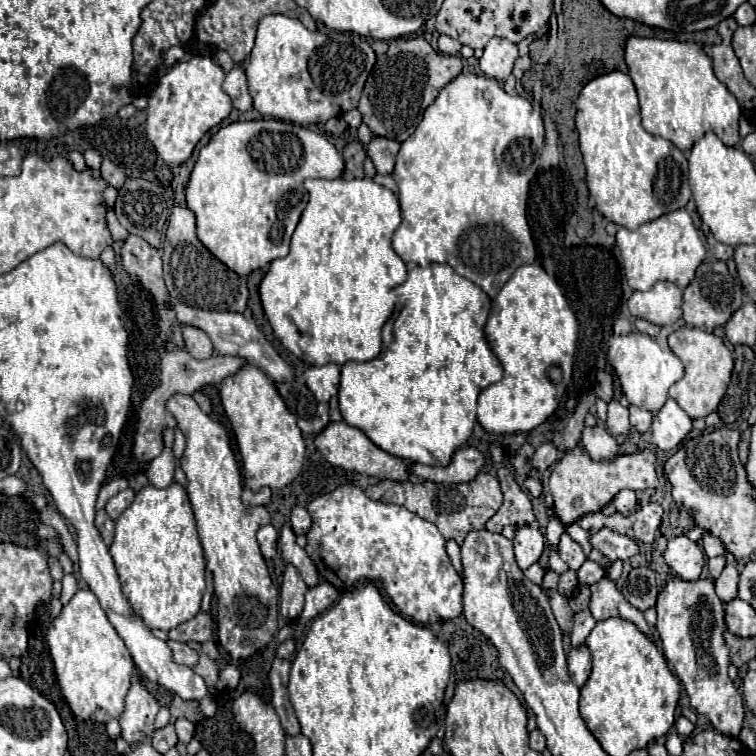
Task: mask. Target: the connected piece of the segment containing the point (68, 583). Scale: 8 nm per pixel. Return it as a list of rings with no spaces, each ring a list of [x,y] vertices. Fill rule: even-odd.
[[[64,575],[64,579],[62,579],[62,595],[60,595],[62,605],[66,605],[72,599],[76,589],[78,589],[76,587],[76,577],[74,575]]]

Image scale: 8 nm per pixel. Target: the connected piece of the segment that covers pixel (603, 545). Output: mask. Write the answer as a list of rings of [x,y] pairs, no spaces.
[[[606,527],[596,531],[590,537],[590,543],[592,543],[594,549],[602,551],[608,557],[610,566],[612,561],[616,561],[616,559],[628,559],[628,557],[638,553],[638,545],[636,545],[634,539],[630,539],[626,535],[620,535],[620,533],[614,533],[614,531],[606,529]]]

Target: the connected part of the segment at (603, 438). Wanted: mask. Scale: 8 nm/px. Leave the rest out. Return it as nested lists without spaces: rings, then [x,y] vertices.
[[[600,425],[584,429],[584,433],[582,433],[582,447],[588,451],[588,455],[594,461],[612,459],[612,457],[620,455],[618,441]]]

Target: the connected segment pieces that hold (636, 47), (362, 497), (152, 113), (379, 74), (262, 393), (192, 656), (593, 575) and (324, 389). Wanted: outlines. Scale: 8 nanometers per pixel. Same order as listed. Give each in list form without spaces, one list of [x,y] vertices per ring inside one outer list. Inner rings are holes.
[[[630,37],[626,43],[626,65],[638,91],[642,127],[648,133],[672,141],[680,151],[690,151],[708,131],[716,133],[728,147],[740,143],[740,105],[728,87],[716,79],[712,61],[698,43]]]
[[[342,485],[316,497],[308,505],[308,511],[312,515],[312,529],[306,533],[306,553],[314,561],[318,573],[338,591],[352,587],[356,581],[370,579],[382,587],[400,615],[426,627],[462,613],[462,579],[446,553],[446,539],[434,523],[410,513],[406,507],[374,501],[356,485]]]
[[[194,55],[188,61],[174,63],[174,67],[158,81],[146,109],[146,135],[168,165],[174,167],[184,163],[202,135],[230,115],[232,103],[222,91],[224,77],[226,73],[211,56]]]
[[[424,37],[392,39],[390,49],[378,55],[362,91],[358,111],[374,135],[406,141],[418,127],[424,109],[436,99],[438,91],[462,71],[458,55],[438,53]]]
[[[250,365],[222,381],[220,397],[242,455],[246,487],[260,491],[262,487],[282,489],[292,483],[304,465],[306,447],[296,419],[278,395],[274,381],[270,381],[258,367]]]
[[[166,639],[166,645],[168,645],[170,651],[172,651],[174,663],[180,663],[180,665],[186,665],[186,667],[194,667],[194,665],[198,663],[198,653],[196,653],[192,647],[188,647],[186,643]]]
[[[586,560],[577,571],[577,578],[584,585],[594,585],[604,577],[604,568],[592,560]]]
[[[328,363],[322,367],[308,367],[304,371],[304,381],[318,401],[328,401],[338,393],[340,367],[336,363]]]

